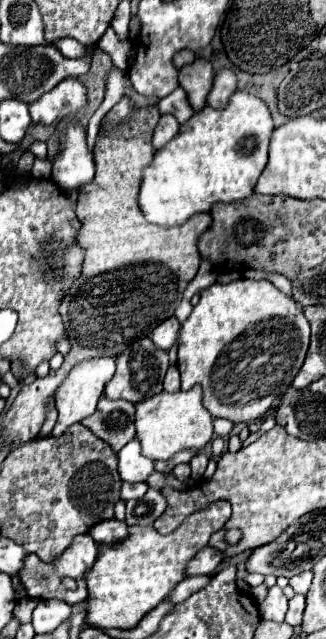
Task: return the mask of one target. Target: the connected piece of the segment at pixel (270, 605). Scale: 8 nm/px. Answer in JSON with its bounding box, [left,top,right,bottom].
[259,586,287,622]

